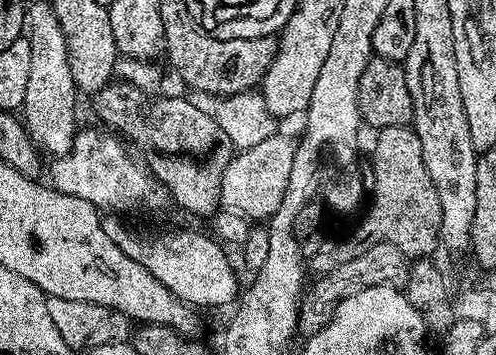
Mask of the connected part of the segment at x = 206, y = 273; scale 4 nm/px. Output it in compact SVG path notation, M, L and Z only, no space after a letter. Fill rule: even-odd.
M109 216L104 219L107 236L111 236L111 240L115 240L124 254L135 260L135 264L143 264L143 268L147 268L151 276L155 276L155 280L159 280L159 284L167 287L176 298L182 298L194 308L202 308L201 306L225 306L233 297L233 301L238 297L237 274L225 255L226 247L216 237L208 238L197 230L165 230L162 234L140 234L137 230L128 230L117 218L120 217Z

